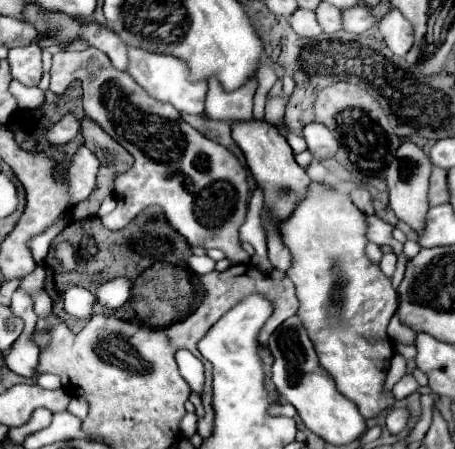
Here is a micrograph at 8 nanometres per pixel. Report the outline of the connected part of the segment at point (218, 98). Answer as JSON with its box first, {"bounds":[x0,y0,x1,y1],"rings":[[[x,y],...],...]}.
{"bounds":[205,80,257,124],"rings":[[[209,80],[205,116],[209,120],[219,120],[227,124],[235,122],[249,122],[253,120],[253,92],[257,84],[249,82],[245,88],[235,92],[225,92],[217,80]]]}

